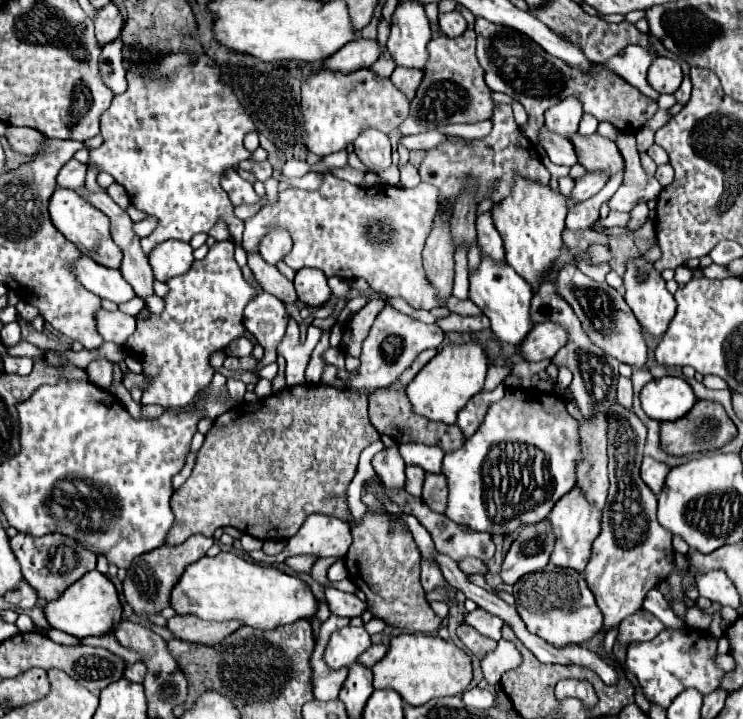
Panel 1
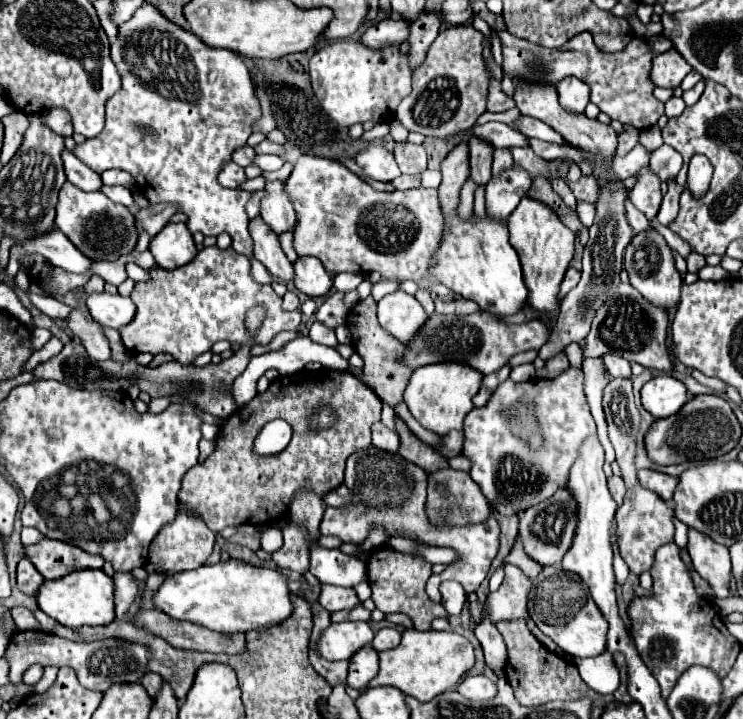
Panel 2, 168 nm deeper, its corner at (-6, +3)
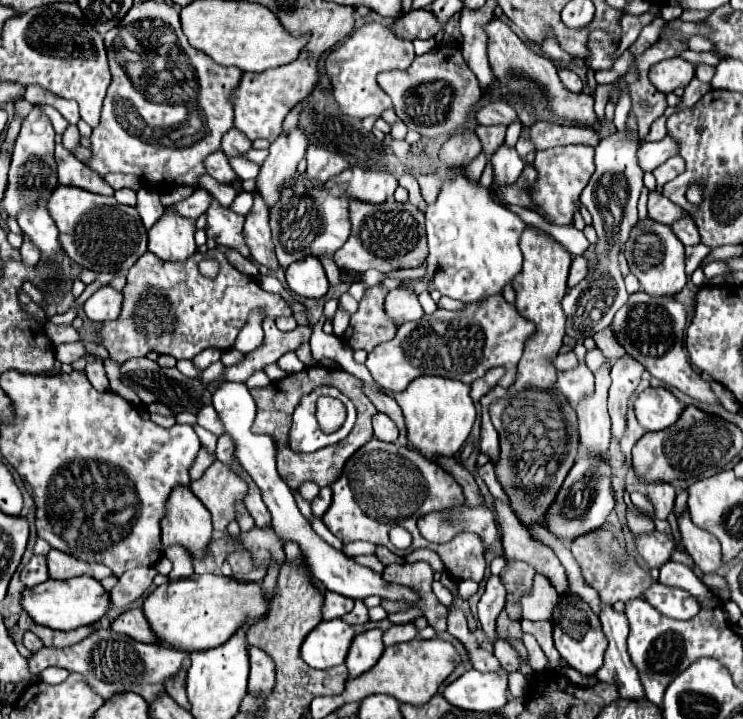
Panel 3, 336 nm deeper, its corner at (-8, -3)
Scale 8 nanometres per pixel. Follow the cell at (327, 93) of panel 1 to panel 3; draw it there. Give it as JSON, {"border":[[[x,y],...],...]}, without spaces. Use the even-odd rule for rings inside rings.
{"border":[[[380,23],[362,25],[354,31],[340,47],[332,49],[324,63],[326,75],[332,85],[332,95],[340,107],[340,111],[352,119],[366,119],[366,117],[380,117],[386,109],[392,109],[390,97],[378,87],[376,77],[382,71],[404,71],[410,67],[414,59],[414,47],[410,41],[398,39],[390,35],[390,29]]]}

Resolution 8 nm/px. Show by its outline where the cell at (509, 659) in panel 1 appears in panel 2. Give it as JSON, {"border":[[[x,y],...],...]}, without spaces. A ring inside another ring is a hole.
{"border":[[[482,611],[482,621],[480,621],[480,625],[476,625],[474,633],[476,633],[476,639],[482,645],[486,665],[492,667],[492,669],[494,667],[504,667],[506,645],[504,645],[504,639],[500,637],[500,631],[496,629],[496,625],[492,625],[492,621],[488,621],[488,613]]]}

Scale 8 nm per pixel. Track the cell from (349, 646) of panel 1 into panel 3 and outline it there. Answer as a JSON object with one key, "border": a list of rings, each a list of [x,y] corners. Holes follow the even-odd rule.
{"border":[[[342,619],[322,621],[304,639],[300,655],[314,669],[328,669],[334,665],[342,665],[346,661],[354,637],[356,631],[346,621]]]}

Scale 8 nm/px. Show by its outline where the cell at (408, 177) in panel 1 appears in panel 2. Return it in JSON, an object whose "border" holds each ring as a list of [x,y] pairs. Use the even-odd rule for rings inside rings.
{"border":[[[394,141],[394,157],[398,167],[406,175],[426,171],[426,151],[422,145],[414,145],[408,141]]]}

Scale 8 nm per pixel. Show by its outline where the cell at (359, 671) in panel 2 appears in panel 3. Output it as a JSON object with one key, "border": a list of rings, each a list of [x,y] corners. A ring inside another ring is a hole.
{"border":[[[380,629],[360,633],[354,639],[354,645],[350,647],[350,655],[346,657],[346,667],[348,667],[350,679],[356,679],[362,673],[370,671],[382,657],[382,653],[384,653],[384,643],[382,643]]]}

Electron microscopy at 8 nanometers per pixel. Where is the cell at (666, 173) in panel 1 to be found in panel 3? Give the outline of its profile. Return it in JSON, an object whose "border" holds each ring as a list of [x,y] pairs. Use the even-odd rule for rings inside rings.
{"border":[[[684,215],[684,217],[678,219],[678,221],[674,221],[670,227],[672,227],[674,235],[676,235],[684,245],[696,245],[696,243],[700,243],[700,239],[698,239],[698,229],[694,227],[694,221],[692,221],[688,215]]]}

